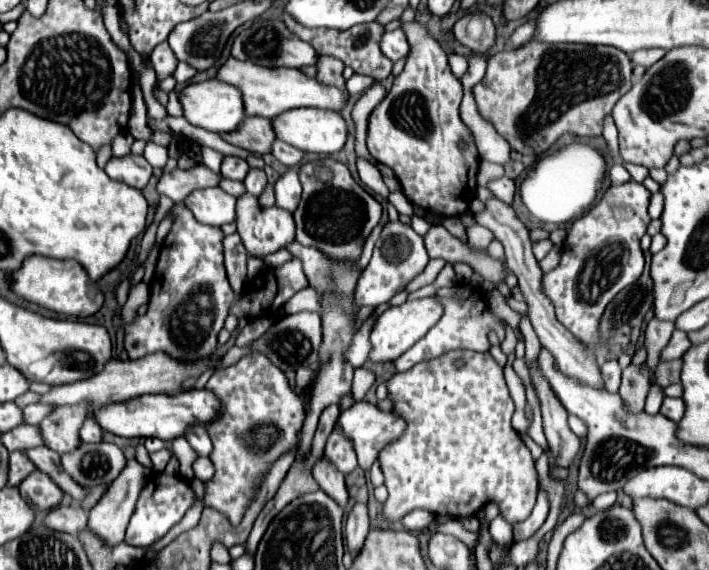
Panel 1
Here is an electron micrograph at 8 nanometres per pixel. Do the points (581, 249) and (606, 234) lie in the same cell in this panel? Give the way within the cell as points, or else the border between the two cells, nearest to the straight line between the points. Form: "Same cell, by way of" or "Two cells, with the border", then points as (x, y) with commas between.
Same cell, by way of (590, 241)

